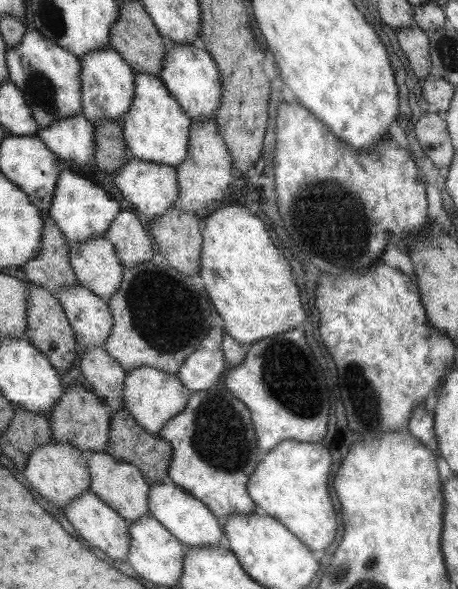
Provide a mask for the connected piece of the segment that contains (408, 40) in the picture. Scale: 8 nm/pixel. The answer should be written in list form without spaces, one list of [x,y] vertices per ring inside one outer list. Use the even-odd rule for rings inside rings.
[[[418,26],[399,28],[397,41],[399,41],[399,45],[401,45],[399,49],[405,53],[415,77],[418,77],[420,81],[425,79],[431,69],[429,41],[426,32]]]

